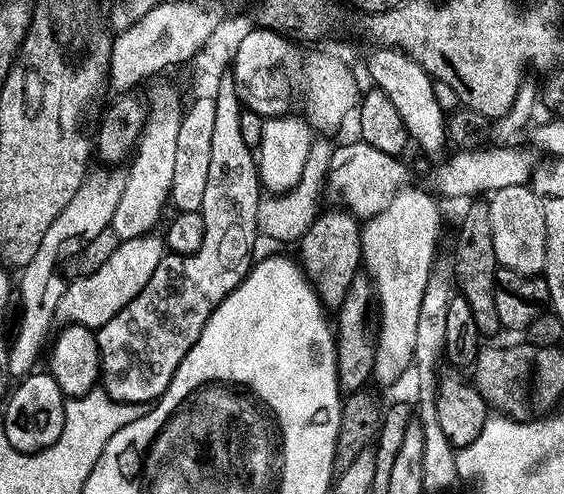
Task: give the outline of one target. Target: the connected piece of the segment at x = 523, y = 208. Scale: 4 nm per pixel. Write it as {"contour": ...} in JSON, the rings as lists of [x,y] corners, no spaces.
{"contour":[[[527,185],[503,187],[492,193],[487,206],[492,224],[494,255],[499,265],[519,277],[538,276],[547,264],[547,232],[544,212],[534,190]]]}

